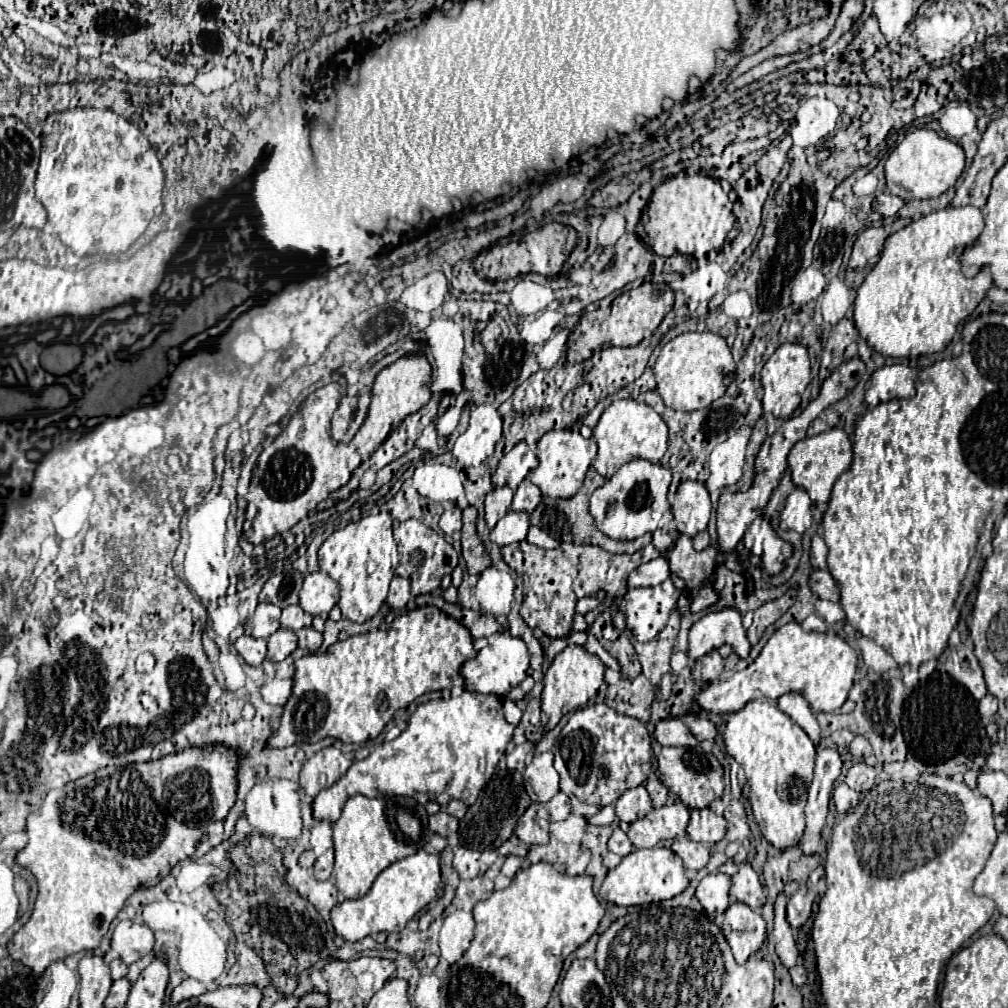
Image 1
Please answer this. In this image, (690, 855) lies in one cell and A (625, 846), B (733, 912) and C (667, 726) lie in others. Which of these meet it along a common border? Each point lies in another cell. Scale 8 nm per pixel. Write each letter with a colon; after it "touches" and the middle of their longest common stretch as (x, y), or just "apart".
A: apart
B: apart
C: apart

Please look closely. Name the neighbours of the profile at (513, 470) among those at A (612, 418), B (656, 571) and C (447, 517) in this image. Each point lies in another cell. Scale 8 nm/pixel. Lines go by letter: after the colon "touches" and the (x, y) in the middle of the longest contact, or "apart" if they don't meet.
A: apart
B: apart
C: apart

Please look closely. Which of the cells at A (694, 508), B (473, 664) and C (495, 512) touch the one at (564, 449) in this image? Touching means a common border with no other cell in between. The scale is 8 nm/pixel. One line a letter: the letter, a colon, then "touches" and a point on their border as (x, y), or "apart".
A: apart
B: apart
C: apart

